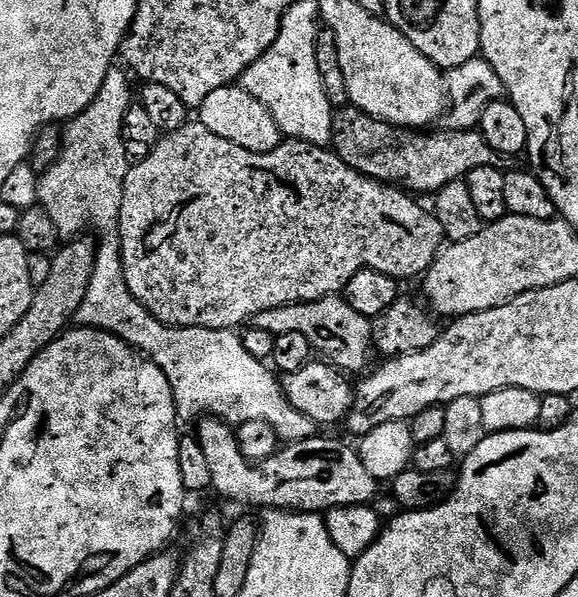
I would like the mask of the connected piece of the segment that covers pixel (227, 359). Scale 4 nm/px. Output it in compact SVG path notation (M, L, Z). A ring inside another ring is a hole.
M112 67L107 72L105 83L101 83L101 91L97 91L93 103L89 103L84 113L78 113L66 122L59 162L39 178L38 204L49 211L49 219L57 223L60 238L74 239L88 231L97 234L95 274L79 308L78 324L112 333L157 363L157 367L165 371L169 387L173 387L175 410L184 422L218 417L220 421L238 427L260 421L269 423L283 443L316 436L317 426L291 406L283 393L280 378L264 362L253 359L253 355L245 351L238 332L202 327L176 329L161 323L129 291L119 250L119 212L129 168L123 142L123 120L133 104L130 80L132 78L122 68Z

